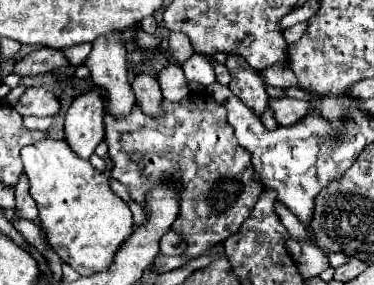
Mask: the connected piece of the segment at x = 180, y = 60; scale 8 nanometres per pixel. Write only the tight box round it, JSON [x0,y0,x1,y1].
[168,31,194,67]

